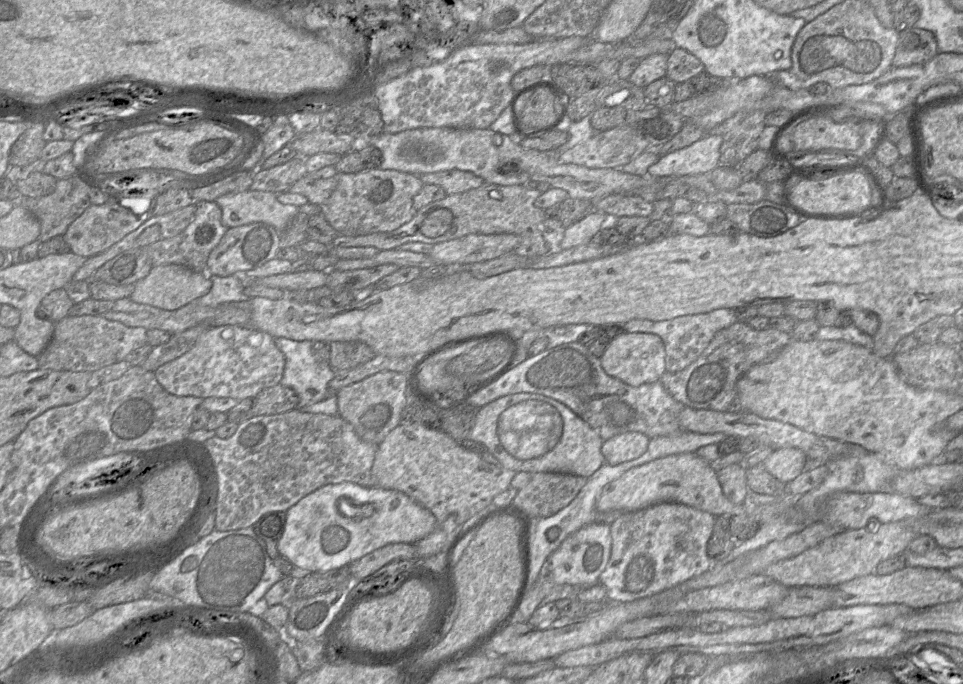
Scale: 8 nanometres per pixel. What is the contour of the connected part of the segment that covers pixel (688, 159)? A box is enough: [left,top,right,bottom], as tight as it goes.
[648,134,720,178]

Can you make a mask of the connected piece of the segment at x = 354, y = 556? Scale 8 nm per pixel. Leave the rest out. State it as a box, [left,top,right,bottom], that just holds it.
[278,482,437,572]

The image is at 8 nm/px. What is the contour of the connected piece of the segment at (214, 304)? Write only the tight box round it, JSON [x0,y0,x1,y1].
[114,272,250,335]

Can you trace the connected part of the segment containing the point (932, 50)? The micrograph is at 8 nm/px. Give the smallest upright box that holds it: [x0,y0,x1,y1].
[893,27,938,67]

